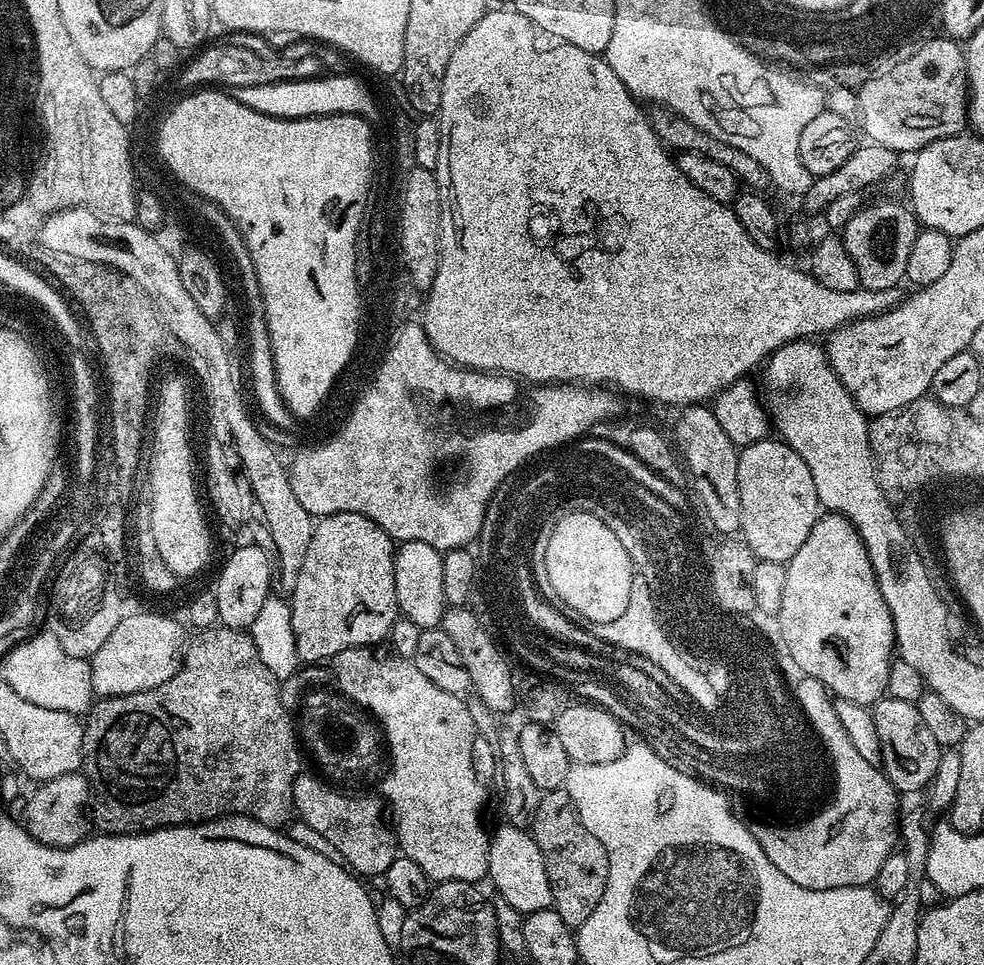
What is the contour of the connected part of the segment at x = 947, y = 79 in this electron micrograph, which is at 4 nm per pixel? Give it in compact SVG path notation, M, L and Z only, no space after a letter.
M930 43L927 47L923 47L919 55L913 56L908 63L900 64L900 67L896 68L892 75L889 75L885 79L873 80L866 83L858 91L858 106L860 107L858 113L858 124L864 127L864 132L869 141L873 144L881 144L886 146L890 150L894 150L897 154L915 154L920 151L921 148L925 148L930 142L938 142L942 138L947 136L959 136L965 131L968 124L968 73L963 65L960 65L960 53L956 52L956 48L953 44L945 43Z

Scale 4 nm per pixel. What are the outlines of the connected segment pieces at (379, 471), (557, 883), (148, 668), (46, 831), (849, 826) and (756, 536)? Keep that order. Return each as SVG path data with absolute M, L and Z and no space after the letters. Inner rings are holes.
M408 328L407 331L404 331L403 336L400 336L399 343L392 349L391 356L388 356L388 361L384 364L383 371L380 372L378 382L372 385L371 391L368 392L367 396L364 396L364 400L361 400L359 408L356 408L355 416L352 416L351 424L348 424L348 427L344 429L343 435L339 436L339 440L335 440L335 442L325 439L317 448L308 448L305 452L297 451L295 453L297 456L293 458L292 464L290 460L288 481L294 490L294 498L298 498L298 502L302 502L302 506L314 518L329 516L330 514L342 514L343 512L362 514L373 520L378 526L382 526L382 530L386 530L386 534L391 536L393 541L430 542L430 546L434 546L441 554L451 554L457 550L467 549L469 547L467 544L479 537L483 528L483 514L496 492L493 485L496 484L499 475L508 472L508 469L513 469L525 453L532 453L537 448L543 448L544 444L548 442L561 440L570 435L578 435L580 428L588 427L594 420L599 420L603 424L610 421L611 416L620 408L616 399L618 399L617 393L604 386L523 384L519 379L508 374L474 372L461 368L453 364L451 360L441 357L440 353L429 342L423 328L420 330ZM447 456L464 456L465 462L468 463L468 480L456 480L445 492L439 492L436 489L435 482L432 481L432 475L435 474L440 460L446 459Z
M555 788L540 793L540 801L536 813L532 815L530 831L536 837L542 850L542 858L546 862L546 874L550 878L552 891L552 907L574 930L578 930L594 914L594 906L602 898L606 890L608 877L608 855L606 846L582 826L580 815L572 804L567 788Z
M133 610L121 621L104 642L104 652L96 656L96 673L92 675L92 691L97 697L125 696L170 682L180 669L186 653L186 628L179 619L171 620L160 612Z
M83 771L62 774L46 780L44 786L31 789L28 805L24 808L22 823L38 842L55 848L69 848L87 840L94 828L90 811L92 788Z
M781 651L778 656L779 672L786 685L790 686L791 695L796 704L804 711L808 725L816 733L816 739L827 759L830 761L830 772L836 775L836 789L832 792L832 805L821 807L820 820L816 820L816 828L808 824L808 828L796 828L796 832L764 832L761 844L766 858L790 878L790 882L798 882L798 886L806 886L810 890L830 890L831 888L858 888L873 883L886 857L897 851L901 839L900 815L898 811L898 793L888 781L887 775L877 765L866 762L854 742L850 742L850 734L836 713L836 700L830 695L828 688L814 674L806 674L798 662L788 651Z
M765 438L753 444L745 444L739 449L738 494L742 498L742 522L740 523L742 540L747 545L747 551L757 561L765 560L766 562L778 562L779 564L787 565L788 561L794 558L794 554L798 554L799 548L802 547L802 542L806 542L806 538L810 538L810 530L816 525L817 520L822 515L818 490L814 490L814 478L810 478L810 469L806 466L806 462L802 462L801 456L794 454L794 450L790 450L790 446L779 438Z

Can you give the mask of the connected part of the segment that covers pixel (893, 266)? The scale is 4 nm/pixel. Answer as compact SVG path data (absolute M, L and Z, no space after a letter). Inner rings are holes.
M884 200L869 208L857 207L852 217L844 223L842 239L854 270L858 270L860 287L870 290L895 288L906 277L906 262L918 231L918 221L911 207ZM904 207L904 208L903 208Z

